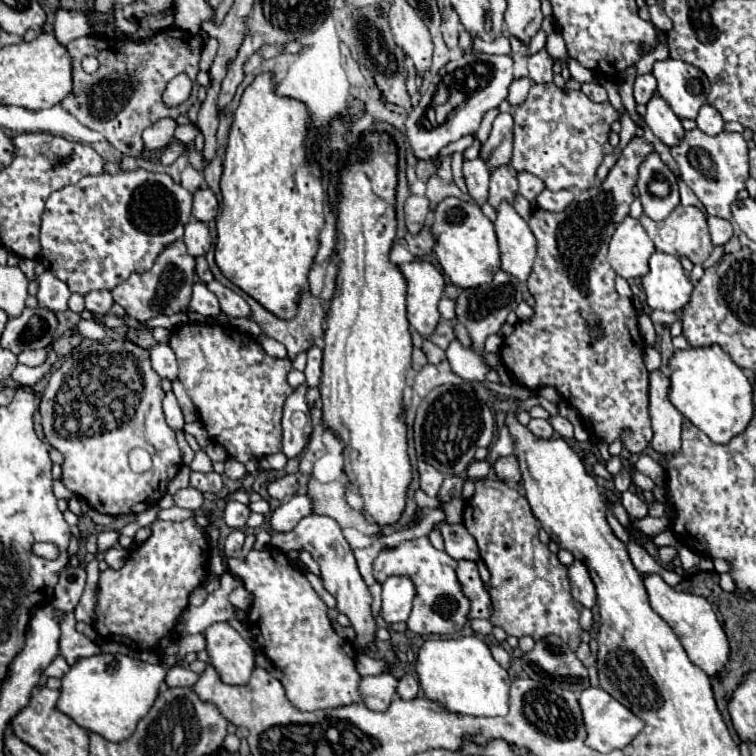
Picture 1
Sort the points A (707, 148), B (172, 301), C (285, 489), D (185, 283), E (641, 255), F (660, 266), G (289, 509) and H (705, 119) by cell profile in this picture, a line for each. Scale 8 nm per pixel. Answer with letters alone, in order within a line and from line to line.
A
B D
C
E
F
G
H

